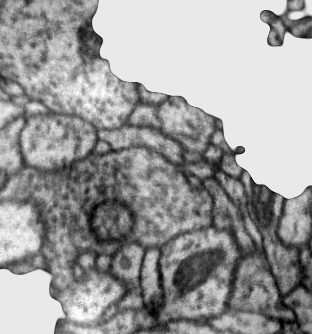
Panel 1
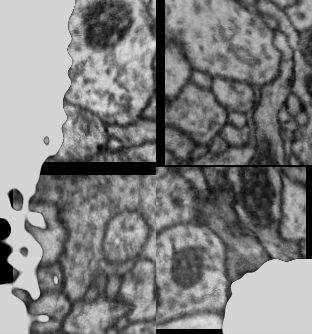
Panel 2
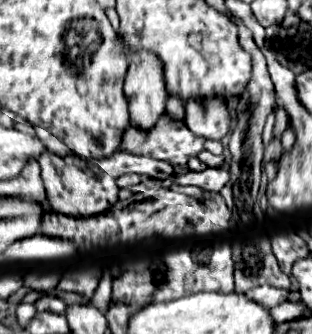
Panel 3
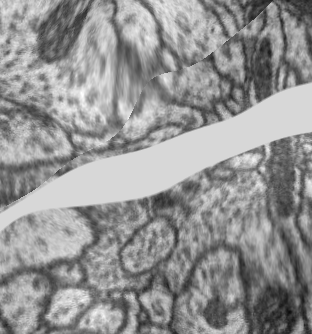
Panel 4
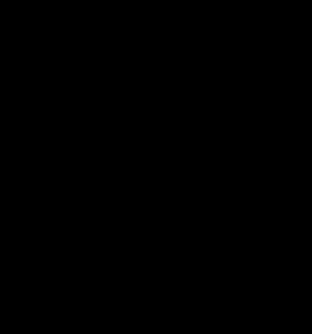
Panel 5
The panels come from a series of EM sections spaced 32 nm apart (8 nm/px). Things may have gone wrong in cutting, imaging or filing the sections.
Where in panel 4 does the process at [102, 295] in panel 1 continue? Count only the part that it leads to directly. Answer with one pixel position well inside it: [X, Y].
[104, 318]

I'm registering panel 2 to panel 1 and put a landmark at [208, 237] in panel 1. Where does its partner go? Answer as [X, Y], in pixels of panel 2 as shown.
[191, 229]

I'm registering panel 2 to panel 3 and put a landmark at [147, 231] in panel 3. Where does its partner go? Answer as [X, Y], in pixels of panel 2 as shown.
[136, 202]

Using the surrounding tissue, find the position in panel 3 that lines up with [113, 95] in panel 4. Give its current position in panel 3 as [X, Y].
[124, 129]

